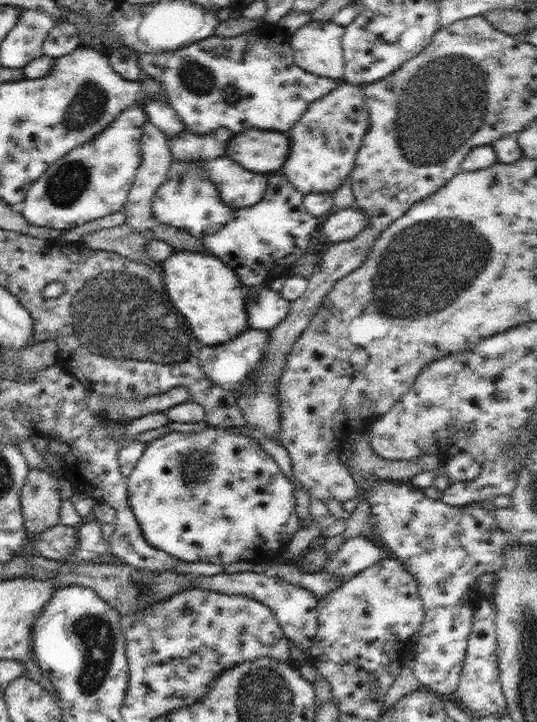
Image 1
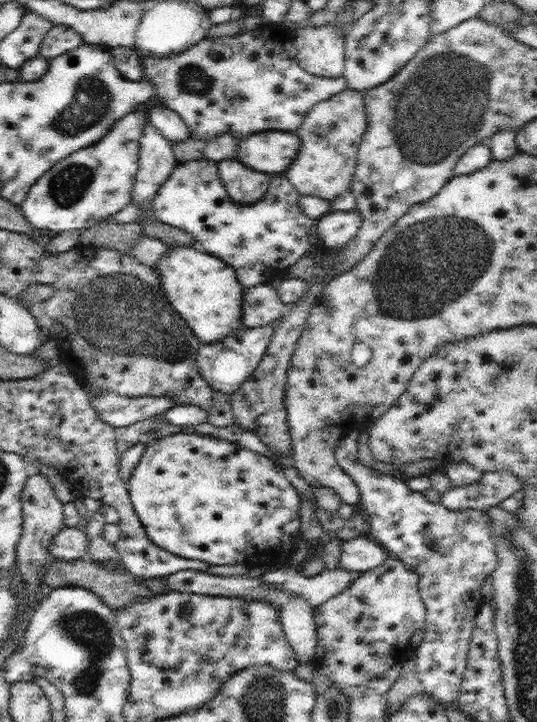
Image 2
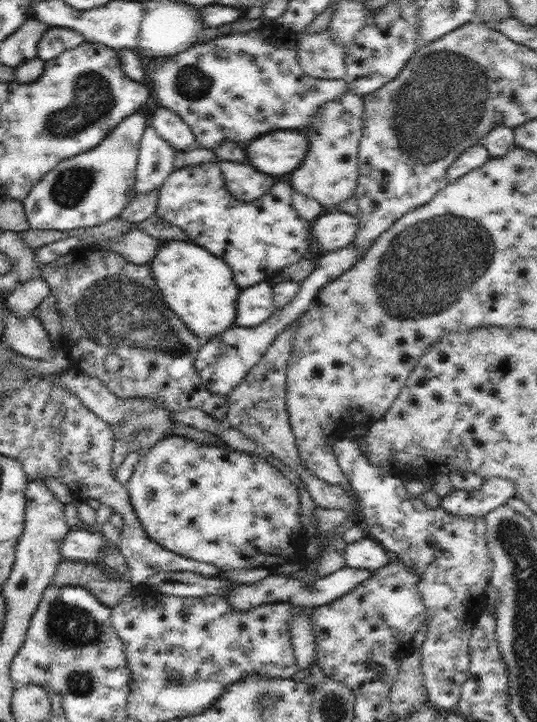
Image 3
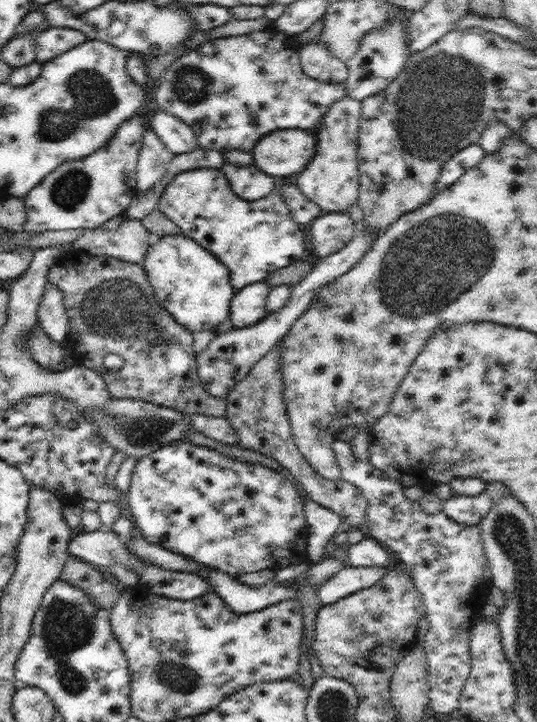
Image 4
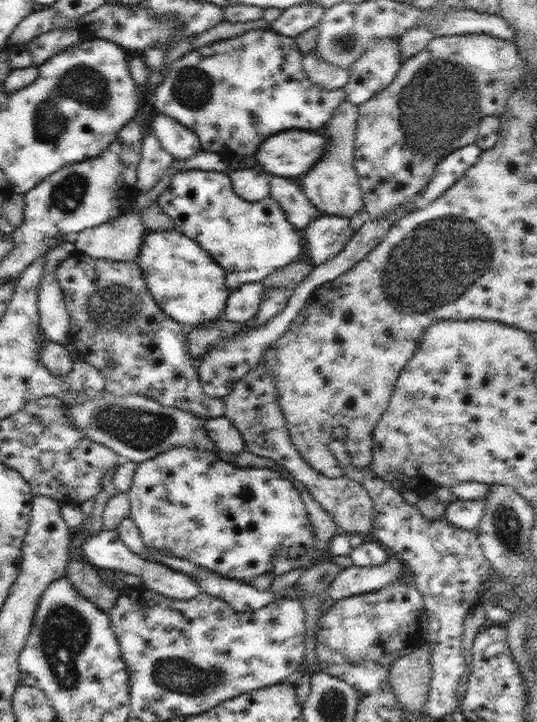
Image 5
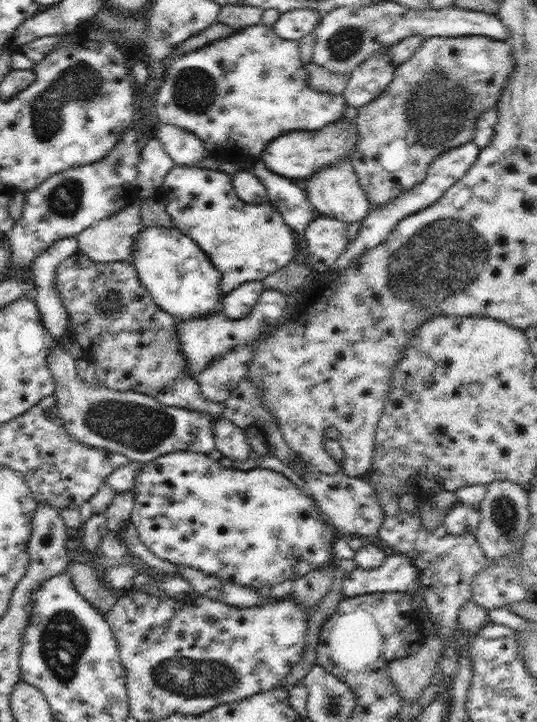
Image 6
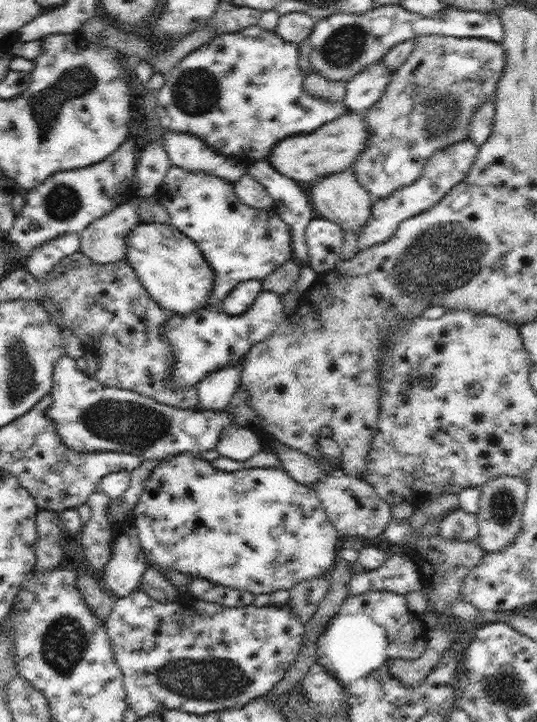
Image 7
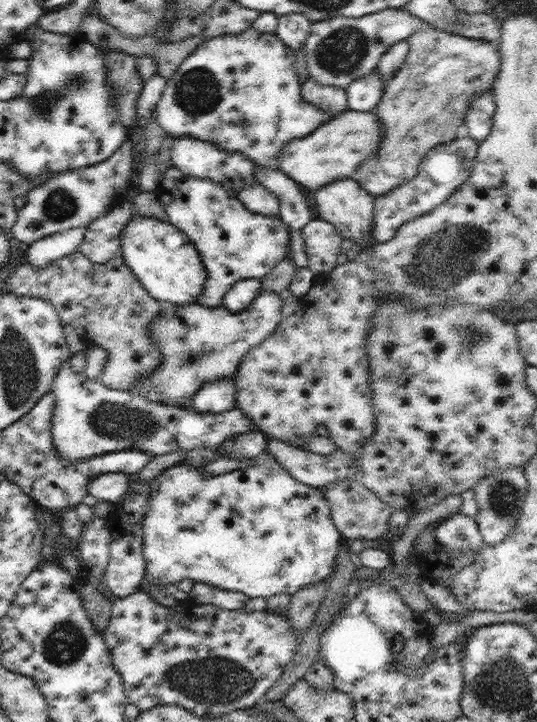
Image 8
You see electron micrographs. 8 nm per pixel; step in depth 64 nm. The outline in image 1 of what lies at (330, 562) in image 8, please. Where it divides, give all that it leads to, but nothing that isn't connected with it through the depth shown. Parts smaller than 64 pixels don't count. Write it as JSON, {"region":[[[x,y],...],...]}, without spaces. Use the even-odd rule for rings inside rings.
{"region":[[[223,426],[208,427],[203,432],[169,432],[161,438],[148,442],[143,455],[138,459],[138,464],[127,478],[128,503],[132,513],[136,516],[146,542],[170,556],[190,562],[209,562],[212,564],[228,564],[231,562],[246,561],[264,563],[279,557],[287,550],[290,540],[295,532],[302,528],[300,518],[295,512],[294,486],[286,478],[278,464],[268,455],[265,448],[256,440],[250,440],[240,434],[234,434],[232,428]]]}

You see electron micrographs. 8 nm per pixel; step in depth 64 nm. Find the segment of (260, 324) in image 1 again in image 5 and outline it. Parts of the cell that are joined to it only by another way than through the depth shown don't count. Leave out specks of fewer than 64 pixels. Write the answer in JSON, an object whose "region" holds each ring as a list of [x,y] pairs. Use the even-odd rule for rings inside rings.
{"region":[[[262,281],[248,282],[230,291],[223,318],[236,324],[246,324],[256,318],[265,286]]]}

